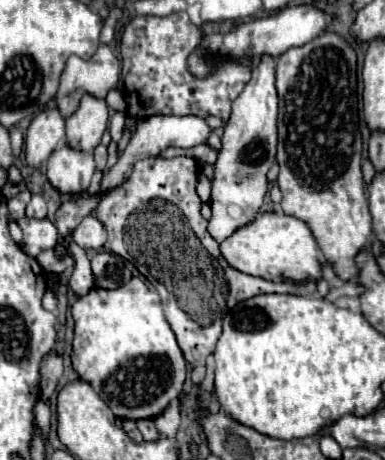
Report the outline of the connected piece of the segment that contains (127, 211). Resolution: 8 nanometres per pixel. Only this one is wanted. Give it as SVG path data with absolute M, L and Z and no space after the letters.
M187 156L151 158L147 164L139 162L127 182L101 196L93 214L107 230L107 242L103 248L133 262L147 280L151 280L157 288L167 290L163 296L167 322L177 336L185 360L193 364L193 380L201 382L205 376L205 358L215 350L223 316L235 304L269 292L293 292L307 296L315 292L315 284L277 284L231 268L221 256L219 244L209 236L207 220L199 212L201 200L195 192L197 172L199 166L195 158Z

